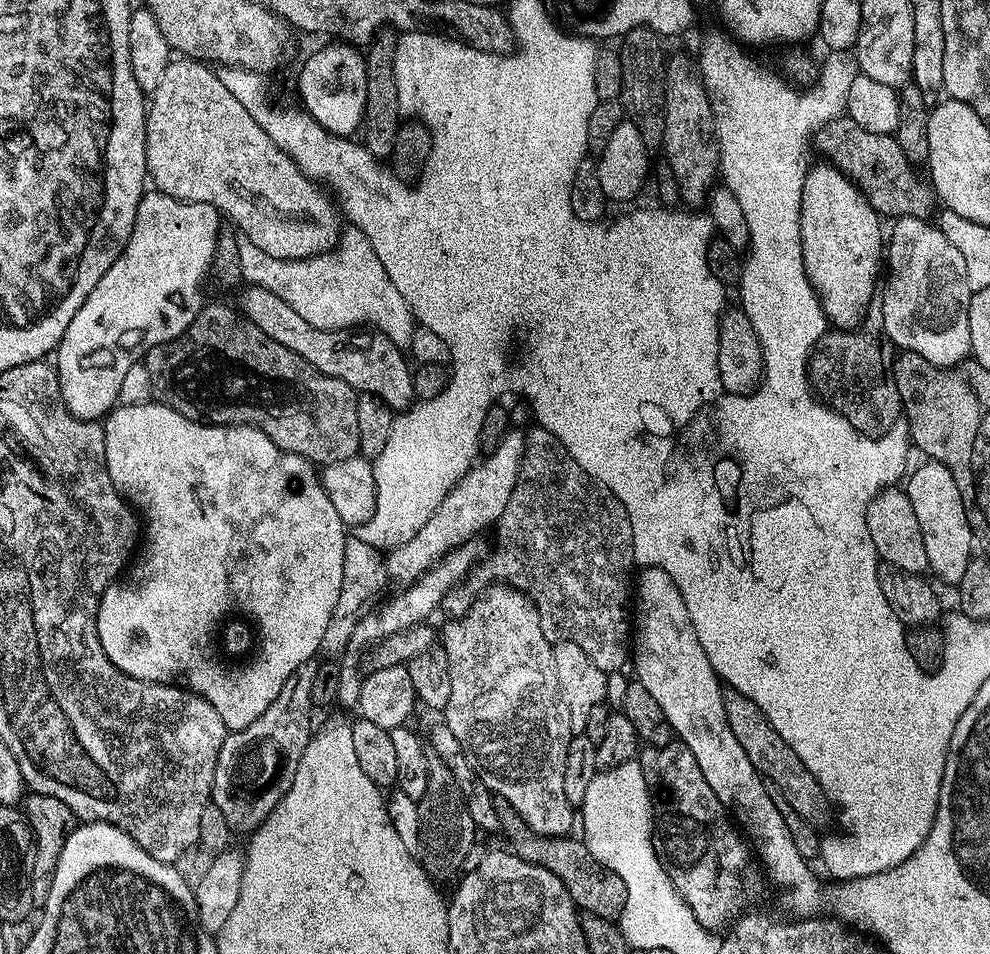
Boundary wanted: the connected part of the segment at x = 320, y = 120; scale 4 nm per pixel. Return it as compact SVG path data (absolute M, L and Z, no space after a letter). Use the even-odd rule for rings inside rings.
M328 44L320 48L300 68L300 77L296 80L296 88L300 91L303 111L331 136L352 138L361 131L364 123L364 107L366 106L366 66L365 53L348 44Z

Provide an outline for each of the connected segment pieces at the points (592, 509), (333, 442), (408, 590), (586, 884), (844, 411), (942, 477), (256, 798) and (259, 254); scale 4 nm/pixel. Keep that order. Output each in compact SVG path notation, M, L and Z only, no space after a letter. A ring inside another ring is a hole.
M539 426L527 429L524 437L524 457L520 463L520 473L516 479L516 485L510 494L510 502L506 502L506 510L502 510L494 528L495 531L500 531L500 545L497 546L496 553L492 557L490 557L491 555L487 557L487 560L489 559L488 572L492 576L496 576L492 578L497 581L507 582L511 587L528 593L528 597L531 598L538 610L546 638L550 642L569 640L582 646L582 650L586 650L590 662L594 662L594 666L598 666L598 670L610 673L623 669L630 660L630 593L634 588L634 569L637 567L630 518L626 514L626 506L622 506L622 502L618 502L615 494L603 488L597 480L591 480L586 474L586 470L582 470L582 466L578 466L578 462L574 458L570 458L566 446L562 446L562 442L558 442L558 438L554 438L554 434L550 434L550 430Z
M205 303L199 316L190 322L181 336L165 344L153 344L143 353L142 362L150 373L153 397L167 397L164 395L168 388L172 392L180 392L184 388L184 380L192 380L188 396L196 404L187 408L182 397L167 397L166 402L178 414L206 418L209 424L257 428L283 452L298 454L314 466L346 462L346 458L354 458L360 450L356 389L342 382L342 378L330 378L322 374L310 366L310 362L294 354L294 350L286 350L282 342L274 342L274 338L262 334L256 324L233 308L227 308L224 304Z
M473 538L461 544L459 548L450 550L442 559L437 562L426 574L422 574L413 584L401 587L397 596L392 596L389 600L381 599L376 609L365 611L363 615L355 621L356 625L352 628L352 637L348 640L348 652L340 664L340 685L338 686L337 701L342 705L355 705L360 697L360 683L362 681L362 671L360 672L360 656L356 652L371 649L380 643L381 640L390 638L390 634L405 632L408 628L413 628L416 624L423 624L429 619L428 615L439 606L444 600L444 595L455 586L459 580L464 580L468 576L468 571L475 566L485 555L484 548L479 544L480 540ZM364 616L364 617L363 617ZM361 619L361 620L360 620ZM360 620L360 621L359 621Z
M496 796L494 801L500 823L499 835L504 835L508 839L507 847L515 852L518 858L534 866L542 866L550 870L550 874L560 878L562 886L566 886L577 909L583 910L587 915L606 918L610 921L615 921L619 917L620 911L624 908L624 886L612 875L611 870L604 868L590 854L583 839L576 837L575 840L575 835L572 834L567 836L538 834L530 830L530 826L526 826L522 814L518 814L518 810L514 810L514 806L510 806L506 798Z
M869 314L863 317L858 328L843 330L829 330L816 344L810 361L809 383L819 396L841 419L847 421L849 427L862 436L877 438L889 433L896 419L902 416L902 403L898 388L892 378L892 363L894 361L894 345L884 332L884 323L878 314Z
M944 464L928 465L911 469L906 480L906 491L910 506L914 506L914 515L918 518L918 527L922 529L922 542L926 542L931 575L936 575L944 584L956 586L962 574L966 574L966 566L974 558L974 533L964 509L962 494L958 494L958 485L954 483L954 474L950 474Z
M310 659L302 666L298 666L298 670L294 670L294 674L290 674L286 678L282 691L278 693L278 698L274 698L274 702L270 702L270 706L266 710L262 710L262 714L258 714L258 718L254 718L254 722L250 722L250 726L237 732L228 732L225 735L214 770L211 803L216 804L218 810L222 810L233 833L251 834L255 832L290 790L290 786L294 782L294 774L298 770L298 762L306 750L308 741L314 735L314 727L312 728L312 711L314 711L312 679L314 674L318 674L318 663L315 659Z
M348 226L341 231L338 246L331 252L308 256L305 260L279 260L270 258L258 246L241 239L238 254L242 254L242 274L249 285L270 290L290 310L306 318L312 328L347 330L357 326L375 328L386 334L401 350L412 342L414 317L406 298L398 294L398 286L390 282L390 274L378 262L370 238L362 230Z

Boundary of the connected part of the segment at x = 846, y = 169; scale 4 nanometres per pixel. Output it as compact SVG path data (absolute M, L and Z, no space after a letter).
M847 118L831 120L814 137L814 148L821 152L823 159L833 164L848 181L870 202L870 206L881 217L899 218L913 216L919 220L931 217L932 207L938 201L927 179L919 176L917 165L907 160L906 154L896 141L895 135L873 134L862 130L858 122Z

